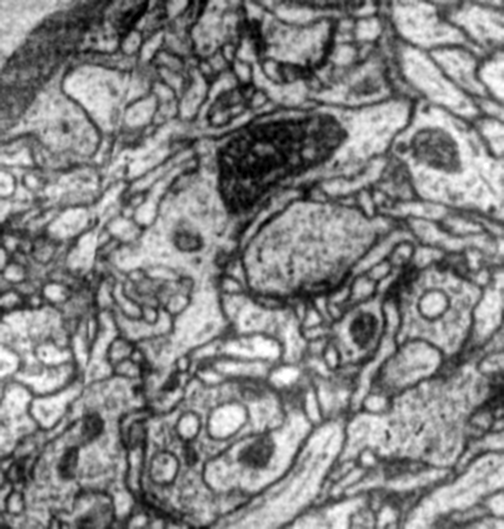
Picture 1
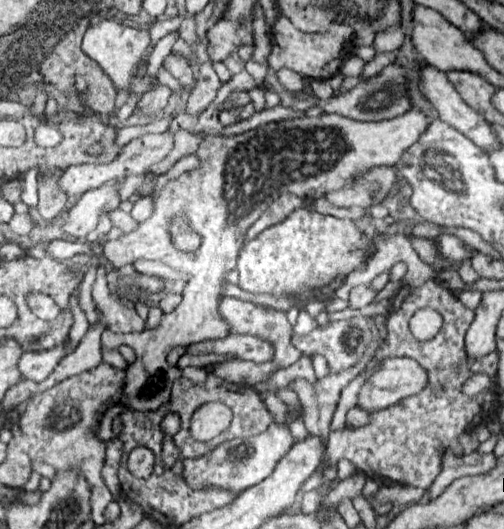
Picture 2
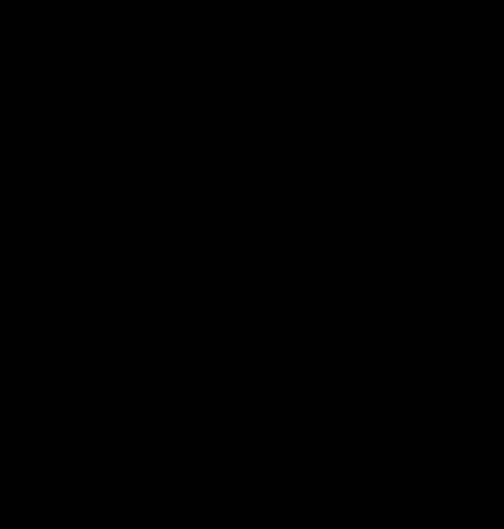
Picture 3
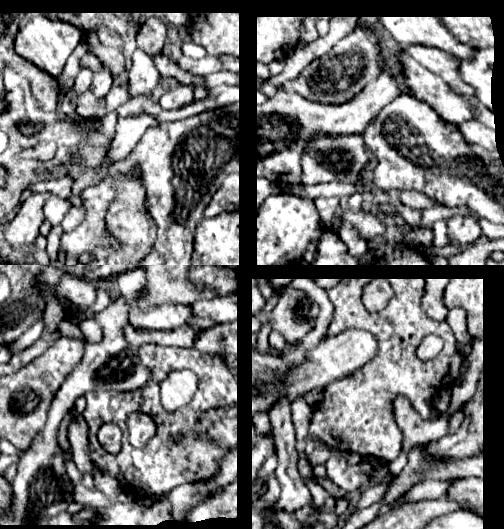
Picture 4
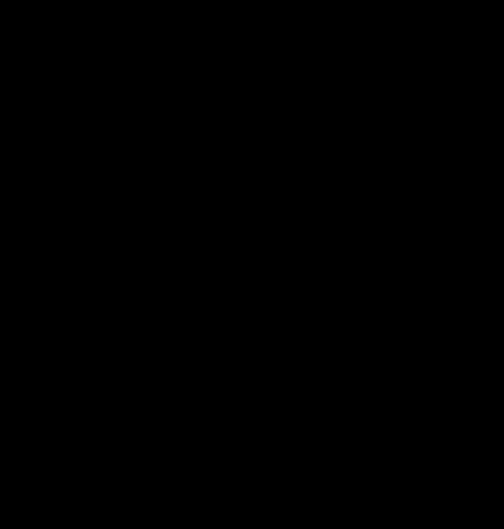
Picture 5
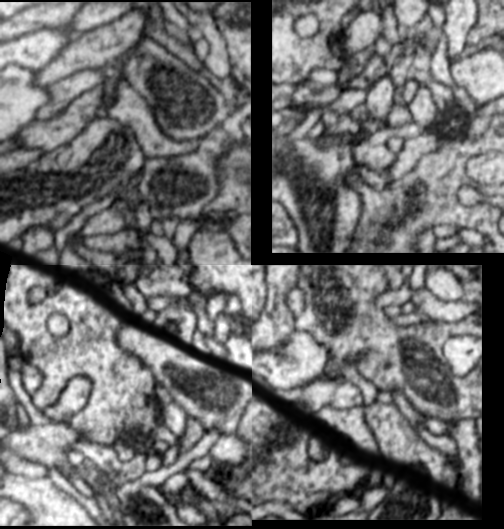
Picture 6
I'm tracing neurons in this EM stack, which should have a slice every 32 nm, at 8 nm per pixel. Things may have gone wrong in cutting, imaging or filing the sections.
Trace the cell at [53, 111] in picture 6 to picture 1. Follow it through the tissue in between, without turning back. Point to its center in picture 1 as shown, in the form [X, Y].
[460, 66]

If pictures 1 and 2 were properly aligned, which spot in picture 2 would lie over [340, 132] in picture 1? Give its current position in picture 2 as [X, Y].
[348, 143]

